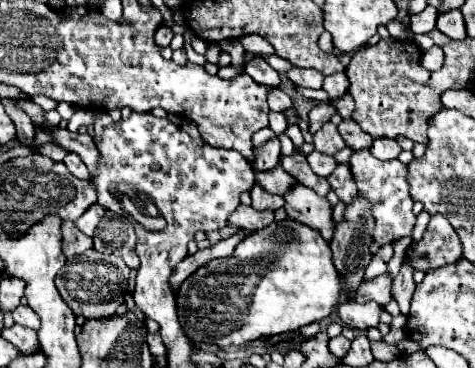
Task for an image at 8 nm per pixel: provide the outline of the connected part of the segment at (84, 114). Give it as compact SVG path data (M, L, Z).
M77 109L75 115L73 115L71 121L69 121L69 131L77 131L79 125L91 125L91 123L93 123L93 113L91 113L91 111Z

